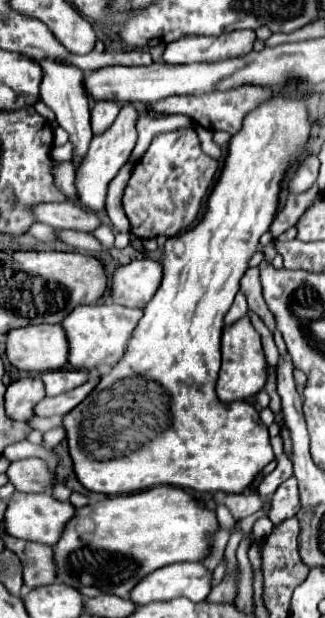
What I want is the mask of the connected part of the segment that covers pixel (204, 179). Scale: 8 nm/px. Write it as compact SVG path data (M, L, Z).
M194 127L156 135L148 151L134 165L122 197L122 207L130 221L132 235L138 239L154 239L158 235L174 237L188 229L196 221L202 201L214 185L216 171L218 161L202 151Z

